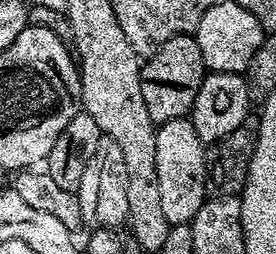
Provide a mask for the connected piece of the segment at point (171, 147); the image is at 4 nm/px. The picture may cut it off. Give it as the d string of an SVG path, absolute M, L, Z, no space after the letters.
M179 117L157 128L154 163L158 163L158 192L169 226L189 224L198 215L208 193L206 145L198 139L191 120Z

